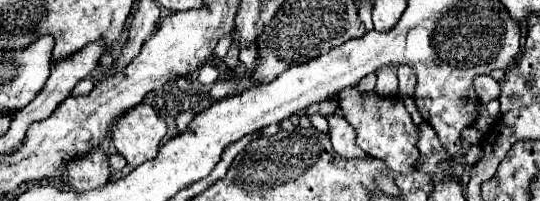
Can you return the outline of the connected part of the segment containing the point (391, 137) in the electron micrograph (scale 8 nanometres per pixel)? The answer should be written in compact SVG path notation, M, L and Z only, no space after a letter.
M347 87L345 91L339 91L337 97L341 101L339 111L357 131L357 145L367 155L383 159L389 165L389 169L397 173L415 171L419 159L419 151L417 151L419 133L417 133L417 125L411 121L409 113L405 111L401 97L397 95L383 97L375 89L361 93L357 87Z

